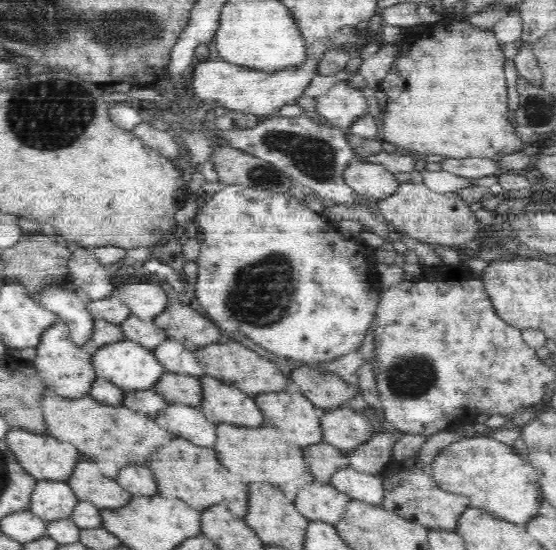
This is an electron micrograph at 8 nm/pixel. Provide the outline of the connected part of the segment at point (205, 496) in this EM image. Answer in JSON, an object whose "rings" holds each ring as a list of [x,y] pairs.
{"rings":[[[174,439],[168,445],[157,449],[158,459],[148,461],[146,465],[156,477],[157,493],[164,497],[178,497],[194,509],[204,509],[216,503],[224,503],[234,517],[244,517],[248,511],[248,489],[240,477],[228,473],[216,459],[216,451],[212,447],[198,447],[186,439]]]}

